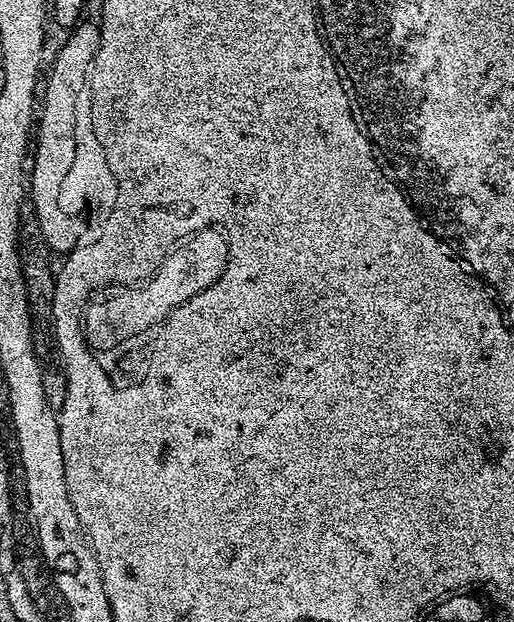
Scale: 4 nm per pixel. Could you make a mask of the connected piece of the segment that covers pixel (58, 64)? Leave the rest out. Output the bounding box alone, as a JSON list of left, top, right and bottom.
[31,20,101,255]

